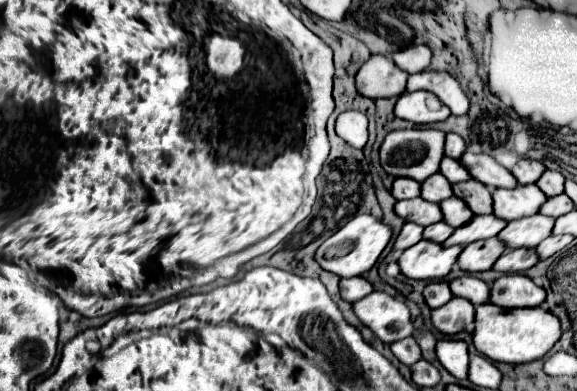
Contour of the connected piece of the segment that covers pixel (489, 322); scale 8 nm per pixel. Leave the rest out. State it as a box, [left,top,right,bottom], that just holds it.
[474,302,560,364]

